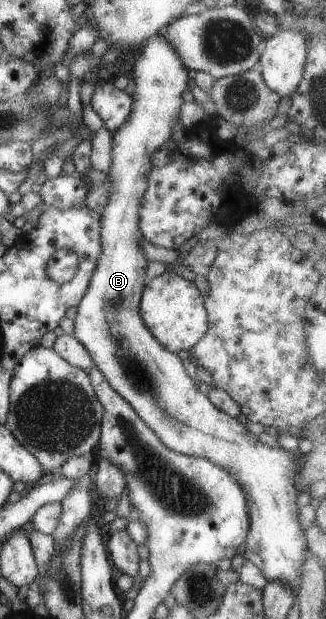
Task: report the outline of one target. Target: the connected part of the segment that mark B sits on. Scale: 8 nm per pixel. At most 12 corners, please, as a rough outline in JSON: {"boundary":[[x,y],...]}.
{"boundary":[[160,34],[113,133],[74,336],[179,454],[245,493],[244,556],[297,595],[295,460],[220,411],[140,315],[151,157],[193,73]]}

